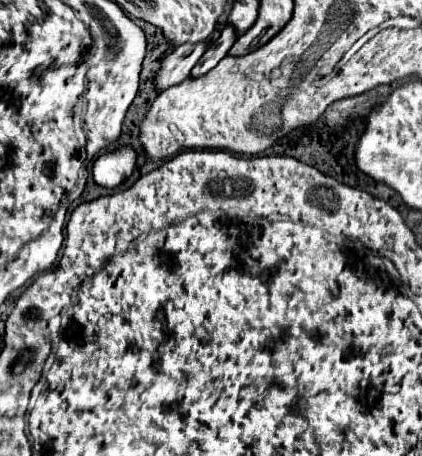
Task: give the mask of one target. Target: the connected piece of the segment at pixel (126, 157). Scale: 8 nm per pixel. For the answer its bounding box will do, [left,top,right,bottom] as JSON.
[92,145,138,189]

